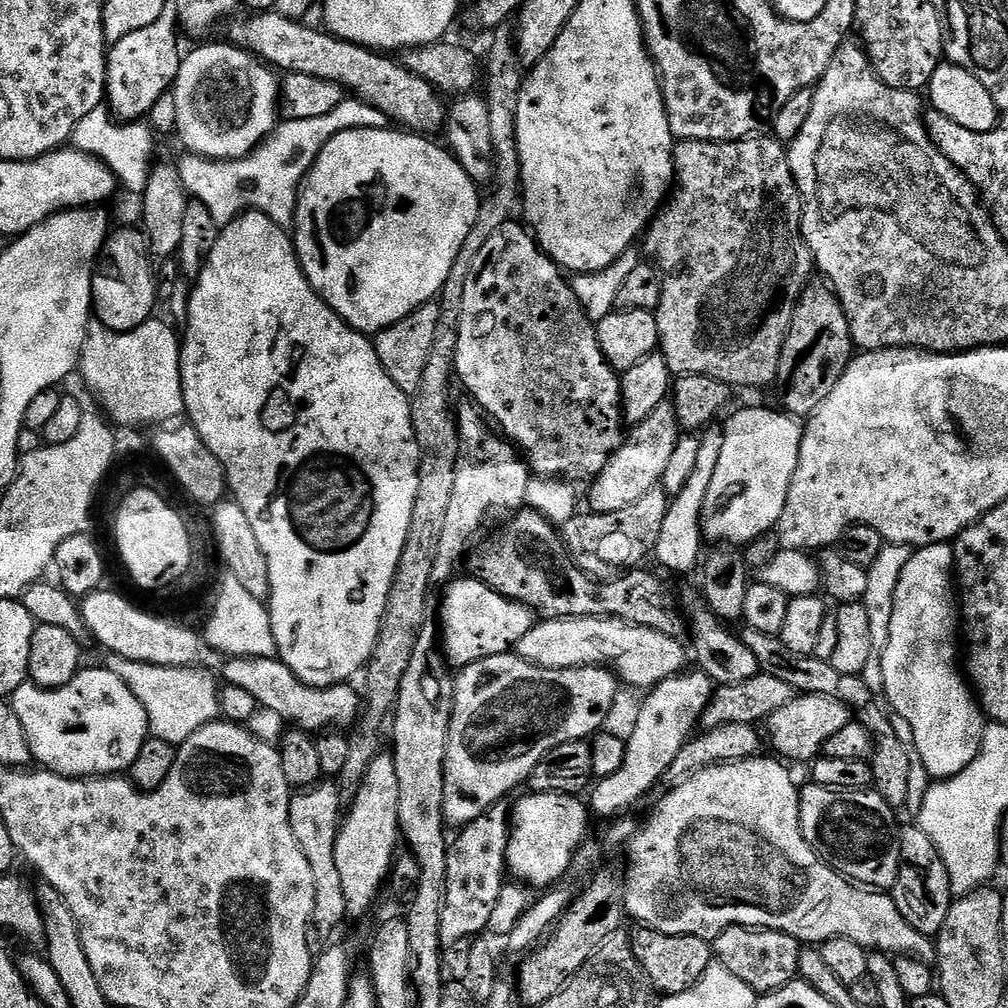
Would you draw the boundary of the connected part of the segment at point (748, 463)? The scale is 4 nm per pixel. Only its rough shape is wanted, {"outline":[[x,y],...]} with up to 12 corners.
{"outline":[[744,408],[723,425],[703,535],[775,529],[801,429]]}

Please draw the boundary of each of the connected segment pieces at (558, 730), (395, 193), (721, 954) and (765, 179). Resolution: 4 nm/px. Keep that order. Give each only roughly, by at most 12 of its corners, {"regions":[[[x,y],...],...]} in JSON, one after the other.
{"regions":[[[507,651],[454,680],[444,823],[523,785],[616,704],[603,666]],[[412,130],[334,134],[296,202],[351,328],[431,304],[477,181]],[[727,928],[715,959],[757,994],[797,979],[801,941]],[[682,140],[648,225],[673,377],[775,385],[814,272],[788,149]]]}

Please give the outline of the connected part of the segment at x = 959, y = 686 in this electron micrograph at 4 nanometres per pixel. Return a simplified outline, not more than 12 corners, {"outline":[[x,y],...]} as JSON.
{"outline":[[913,551],[880,655],[883,699],[937,781],[986,717],[958,667],[956,554]]}

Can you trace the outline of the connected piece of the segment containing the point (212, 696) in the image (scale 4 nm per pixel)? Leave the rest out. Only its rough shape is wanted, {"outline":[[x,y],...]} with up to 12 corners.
{"outline":[[111,654],[103,667],[146,710],[148,731],[179,746],[220,716],[202,668]]}

